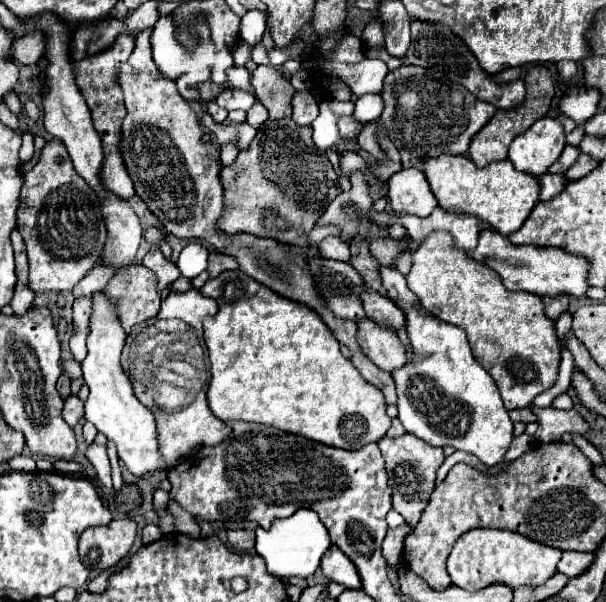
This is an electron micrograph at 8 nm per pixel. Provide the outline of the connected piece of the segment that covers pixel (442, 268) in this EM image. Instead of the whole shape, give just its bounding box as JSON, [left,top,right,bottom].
[406,231,560,411]

